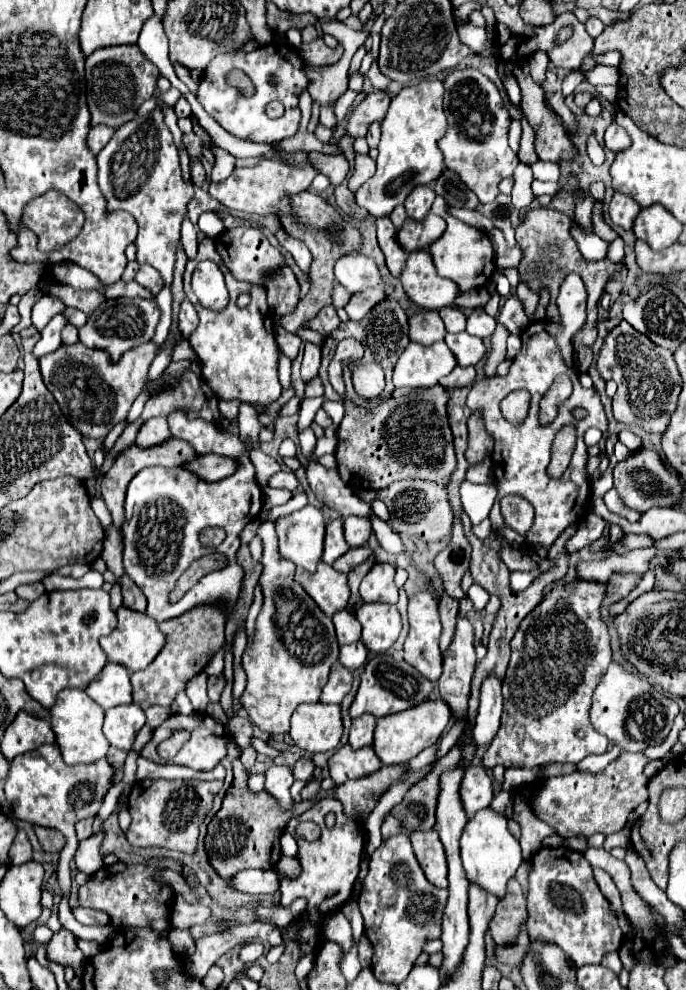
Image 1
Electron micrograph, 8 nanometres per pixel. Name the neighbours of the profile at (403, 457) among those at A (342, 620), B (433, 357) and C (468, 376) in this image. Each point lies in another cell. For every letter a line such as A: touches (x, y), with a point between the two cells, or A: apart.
A: apart
B: touches (416, 388)
C: touches (443, 386)

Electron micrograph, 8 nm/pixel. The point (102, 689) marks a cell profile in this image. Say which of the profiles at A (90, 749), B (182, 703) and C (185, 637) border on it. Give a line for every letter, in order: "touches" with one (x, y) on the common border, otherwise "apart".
A: touches (93, 699)
B: apart
C: touches (131, 688)

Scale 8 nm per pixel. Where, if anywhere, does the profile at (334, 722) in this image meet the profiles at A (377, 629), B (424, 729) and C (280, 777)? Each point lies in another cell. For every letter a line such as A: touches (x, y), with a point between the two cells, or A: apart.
A: apart
B: apart
C: apart

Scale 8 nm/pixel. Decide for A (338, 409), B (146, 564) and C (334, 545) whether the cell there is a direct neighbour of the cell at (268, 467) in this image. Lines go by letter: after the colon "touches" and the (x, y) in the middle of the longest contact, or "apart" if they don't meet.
A: apart
B: touches (254, 469)
C: apart

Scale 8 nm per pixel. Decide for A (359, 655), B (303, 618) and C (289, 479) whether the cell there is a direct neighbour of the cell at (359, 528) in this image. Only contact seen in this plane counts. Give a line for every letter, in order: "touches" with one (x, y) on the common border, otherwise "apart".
A: apart
B: apart
C: apart

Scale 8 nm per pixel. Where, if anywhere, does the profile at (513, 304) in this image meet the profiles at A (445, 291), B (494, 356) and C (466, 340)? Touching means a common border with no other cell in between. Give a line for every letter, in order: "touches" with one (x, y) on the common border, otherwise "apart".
A: apart
B: touches (504, 327)
C: apart

